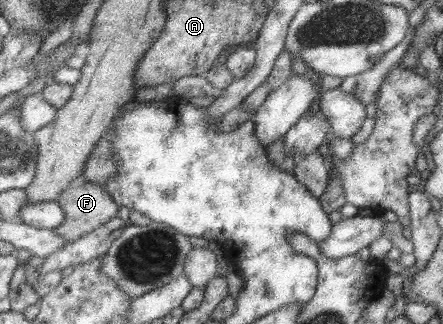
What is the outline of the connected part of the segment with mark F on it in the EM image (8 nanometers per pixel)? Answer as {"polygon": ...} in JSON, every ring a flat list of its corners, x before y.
{"polygon":[[86,180,67,187,58,202,65,210,66,218,52,231,71,243,95,232,117,216,120,206,112,198,107,185]]}

